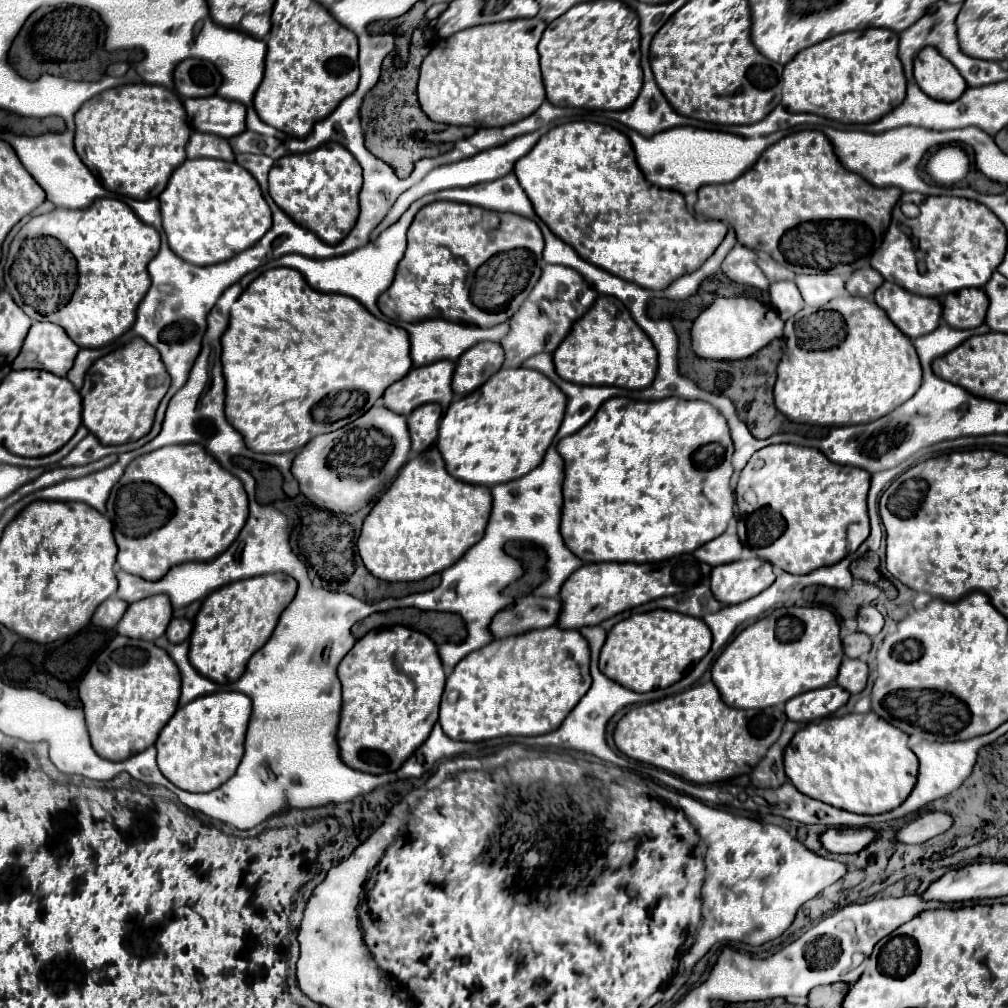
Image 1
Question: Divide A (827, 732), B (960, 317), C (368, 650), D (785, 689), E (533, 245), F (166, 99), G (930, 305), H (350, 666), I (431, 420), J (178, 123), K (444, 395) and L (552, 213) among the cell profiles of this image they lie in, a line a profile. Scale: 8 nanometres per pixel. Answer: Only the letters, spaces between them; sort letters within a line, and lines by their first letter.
A
B
C H
D
E
F J
G
I
K
L

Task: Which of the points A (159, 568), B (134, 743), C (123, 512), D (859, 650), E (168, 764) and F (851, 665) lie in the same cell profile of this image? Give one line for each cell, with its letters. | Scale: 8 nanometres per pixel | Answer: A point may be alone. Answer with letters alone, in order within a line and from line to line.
A C
B
D
E
F

